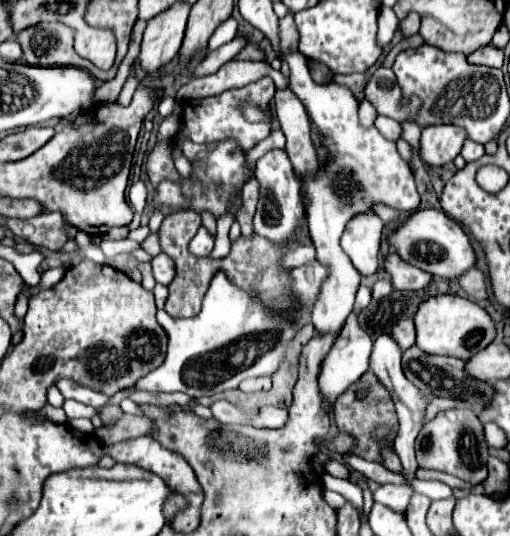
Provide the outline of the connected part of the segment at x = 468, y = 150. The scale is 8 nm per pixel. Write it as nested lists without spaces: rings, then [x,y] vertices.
[[[466,140],[464,146],[462,146],[460,156],[462,156],[466,162],[474,162],[474,160],[478,160],[478,158],[484,156],[484,146],[482,146],[482,144],[476,144],[476,142],[472,142],[472,140]]]

